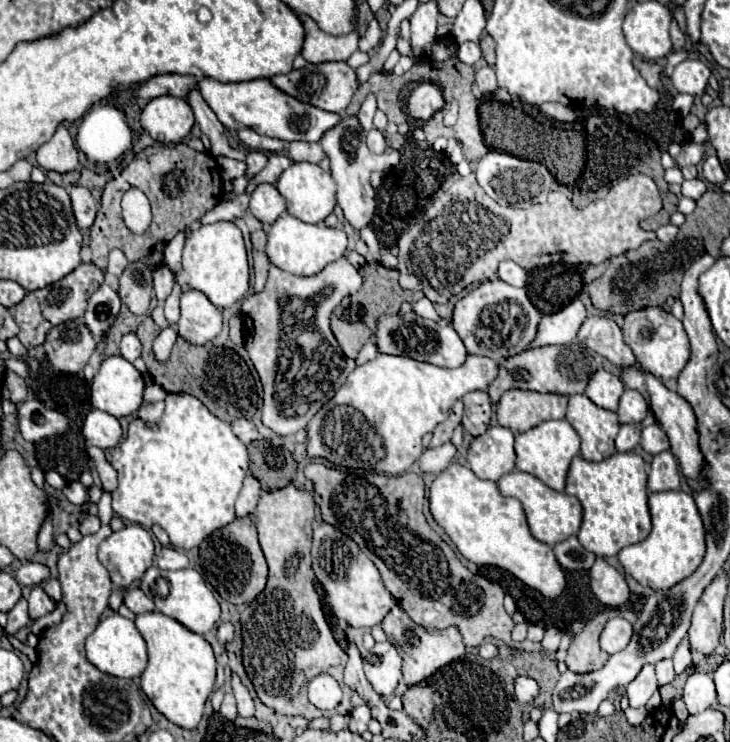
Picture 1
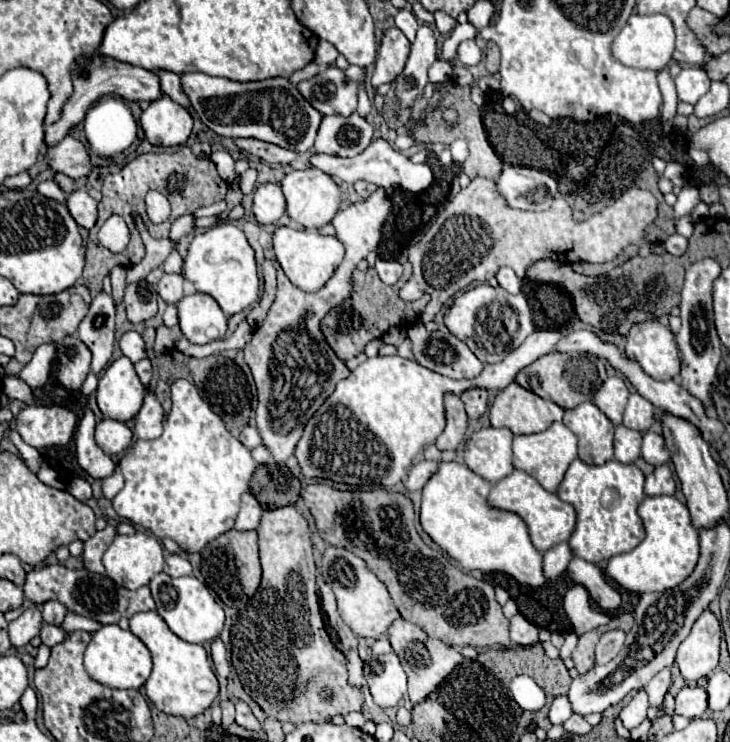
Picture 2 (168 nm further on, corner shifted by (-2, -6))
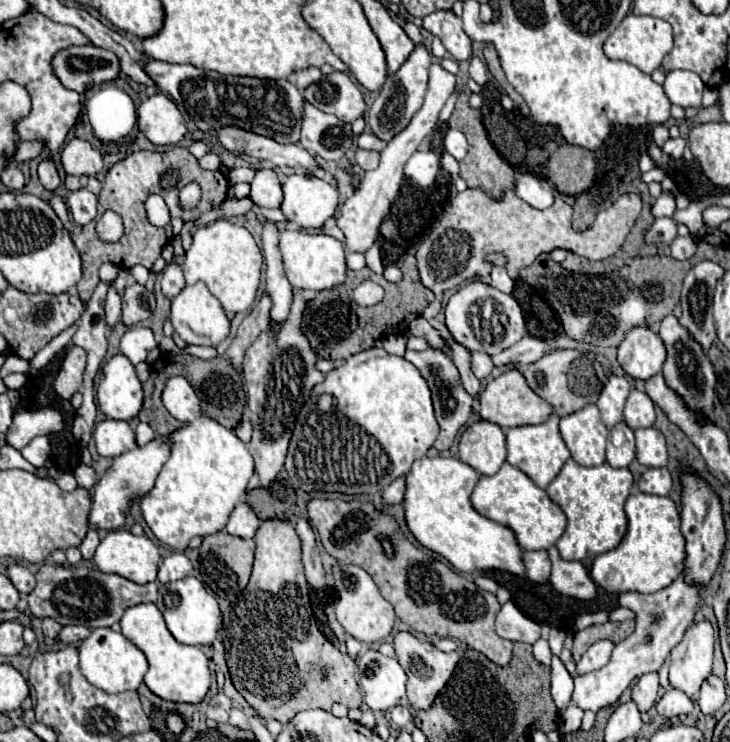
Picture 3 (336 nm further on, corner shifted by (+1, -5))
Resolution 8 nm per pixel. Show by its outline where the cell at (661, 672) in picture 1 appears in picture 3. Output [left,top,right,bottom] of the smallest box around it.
[632,673,658,713]

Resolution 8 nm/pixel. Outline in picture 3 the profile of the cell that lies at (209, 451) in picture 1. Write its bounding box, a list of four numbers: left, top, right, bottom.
[138,377,254,551]

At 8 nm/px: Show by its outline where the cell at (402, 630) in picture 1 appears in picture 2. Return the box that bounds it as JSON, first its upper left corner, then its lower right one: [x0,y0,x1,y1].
[389,618,463,704]

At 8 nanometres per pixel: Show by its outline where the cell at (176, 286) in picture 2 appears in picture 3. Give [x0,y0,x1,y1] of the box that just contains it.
[162,263,184,297]

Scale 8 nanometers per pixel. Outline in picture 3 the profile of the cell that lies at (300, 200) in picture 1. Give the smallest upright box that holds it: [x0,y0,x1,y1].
[282,175,338,229]

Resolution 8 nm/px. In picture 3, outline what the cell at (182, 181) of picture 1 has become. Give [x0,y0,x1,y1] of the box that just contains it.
[74,147,228,303]

